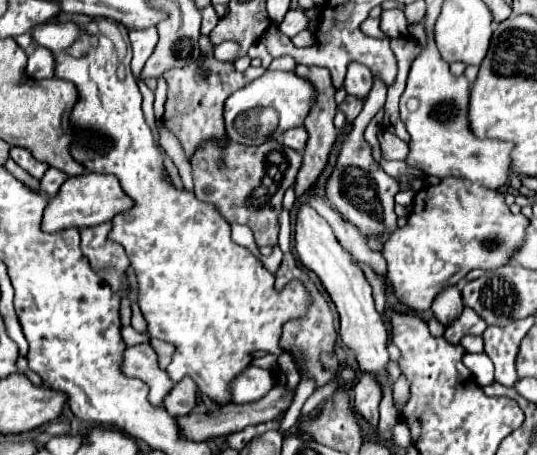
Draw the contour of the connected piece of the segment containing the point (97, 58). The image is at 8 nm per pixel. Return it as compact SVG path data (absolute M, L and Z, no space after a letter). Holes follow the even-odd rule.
M97 19L89 25L77 23L57 23L57 25L35 25L31 29L31 37L51 49L57 59L55 75L75 83L79 91L77 105L71 111L71 129L75 135L83 133L83 139L75 139L71 147L71 155L79 161L87 171L93 173L111 173L123 185L123 191L135 201L135 205L113 217L113 229L109 239L123 245L127 257L131 259L131 267L135 269L139 283L139 307L147 321L147 331L151 337L167 341L175 345L175 355L167 373L171 381L181 381L185 375L193 377L199 391L209 395L217 403L229 403L229 381L241 373L251 363L253 351L267 351L273 355L281 355L281 327L285 321L303 317L311 305L311 297L305 291L301 281L293 281L283 291L275 291L273 275L261 265L257 257L253 257L245 247L239 247L231 241L231 225L223 219L219 209L211 203L199 201L191 191L179 189L165 179L165 153L155 143L153 131L145 121L141 109L141 93L135 83L135 77L129 69L131 61L131 45L127 39L127 29L117 25L127 43L127 53L121 57L109 37L99 31ZM91 33L99 37L97 49L87 53L85 57L67 55L67 47L73 43L75 35ZM95 141L111 141L107 151L95 151Z

